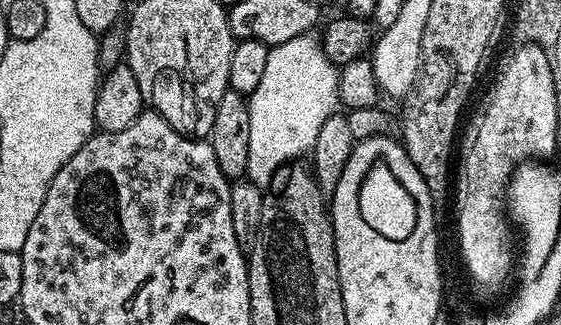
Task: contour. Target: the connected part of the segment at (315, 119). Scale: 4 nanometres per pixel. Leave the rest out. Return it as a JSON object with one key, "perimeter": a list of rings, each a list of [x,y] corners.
{"perimeter":[[[306,33],[287,41],[278,47],[269,48],[267,66],[259,85],[248,96],[249,116],[251,117],[251,145],[249,146],[248,182],[260,189],[270,186],[273,174],[290,161],[297,161],[300,155],[308,156],[316,145],[316,138],[323,123],[332,115],[338,114],[339,67],[329,58],[324,46]]]}

